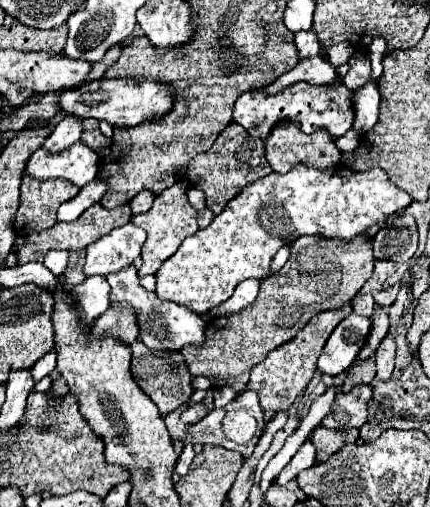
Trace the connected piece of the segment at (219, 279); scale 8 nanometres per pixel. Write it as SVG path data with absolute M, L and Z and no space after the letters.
M298 164L298 166L294 166L288 174L276 174L276 172L272 172L272 174L264 176L264 178L260 178L260 180L252 182L252 186L246 186L246 188L244 188L244 190L242 190L236 198L232 198L232 200L228 202L228 206L226 206L226 208L224 208L224 210L222 210L222 212L220 212L220 214L212 220L212 224L210 224L208 228L198 230L198 232L194 232L192 236L188 236L188 238L180 244L180 248L176 250L176 254L174 254L174 256L170 256L168 260L164 260L164 262L162 262L160 270L156 272L156 294L160 296L160 300L172 300L172 302L176 302L176 304L180 304L180 306L186 306L186 308L188 308L188 310L192 310L194 314L206 314L208 310L212 310L212 308L216 308L218 304L222 304L224 300L228 300L228 298L232 296L234 288L236 288L240 282L244 282L244 280L248 280L248 278L258 278L258 280L268 278L268 276L270 276L270 262L272 262L274 254L276 254L282 246L292 244L296 238L300 238L300 236L306 236L306 234L308 234L308 236L322 236L322 238L352 240L354 236L364 234L368 228L376 226L380 220L384 220L384 218L388 218L388 216L396 214L398 210L406 208L410 202L412 202L412 198L410 198L404 190L400 190L398 186L394 186L382 168L372 168L372 170L366 170L366 172L352 172L352 170L348 170L344 164L336 164L336 166L332 166L332 168L324 170L324 172L320 172L320 170L312 168L312 166Z

